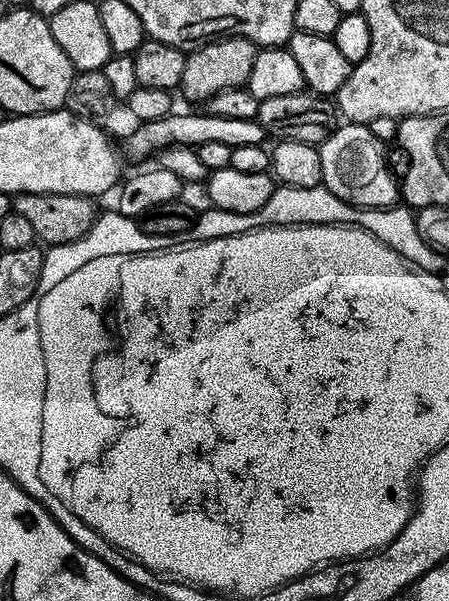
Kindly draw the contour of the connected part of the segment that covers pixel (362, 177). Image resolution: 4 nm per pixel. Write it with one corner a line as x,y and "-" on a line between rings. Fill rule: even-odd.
343,122
335,131
325,138
325,142
318,145
321,154
321,178
323,187
328,188
337,198
341,198
350,204
356,204
359,208
394,208
400,203
399,185
396,177
391,177
391,168
387,165
387,156
383,153
384,141
378,140
365,124
353,124

